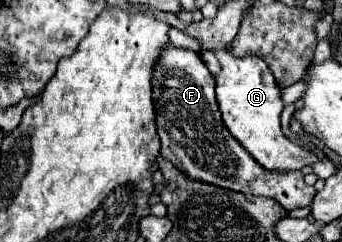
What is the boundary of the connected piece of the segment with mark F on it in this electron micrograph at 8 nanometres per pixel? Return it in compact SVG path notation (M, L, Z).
M168 44L154 66L152 100L156 112L156 128L162 142L160 156L170 160L180 172L192 180L210 182L226 190L254 194L276 200L286 212L308 206L314 200L314 186L304 184L302 172L268 172L256 164L256 160L234 140L222 122L216 96L216 80L208 72L200 54L186 48Z

